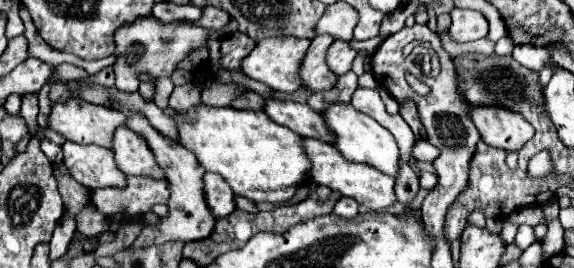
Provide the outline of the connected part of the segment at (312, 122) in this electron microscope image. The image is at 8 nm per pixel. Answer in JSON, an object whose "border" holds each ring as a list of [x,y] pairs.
{"border":[[[266,100],[264,112],[278,124],[294,130],[304,138],[318,138],[322,142],[332,144],[334,132],[326,126],[322,114],[312,110],[308,104],[286,102],[286,100]]]}

